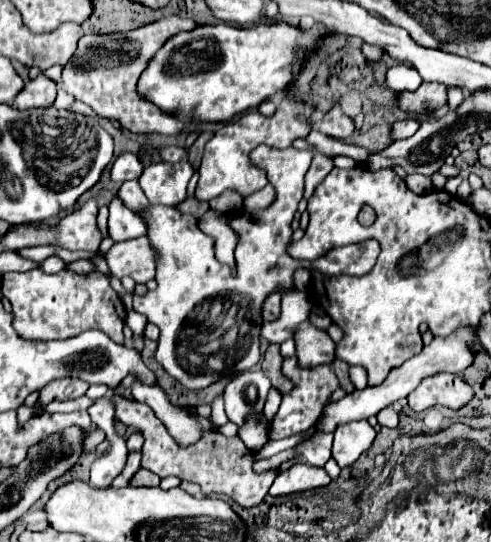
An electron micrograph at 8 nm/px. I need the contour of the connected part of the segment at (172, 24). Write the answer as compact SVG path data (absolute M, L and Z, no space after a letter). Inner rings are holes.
M167 16L153 24L141 26L131 32L119 32L109 36L93 36L85 34L79 40L79 48L71 56L71 60L63 68L61 88L75 96L75 100L91 106L101 118L119 120L123 128L133 134L163 134L175 136L189 128L189 122L181 122L173 112L163 112L147 98L137 92L137 82L153 54L175 34L193 30L197 22L181 16Z

